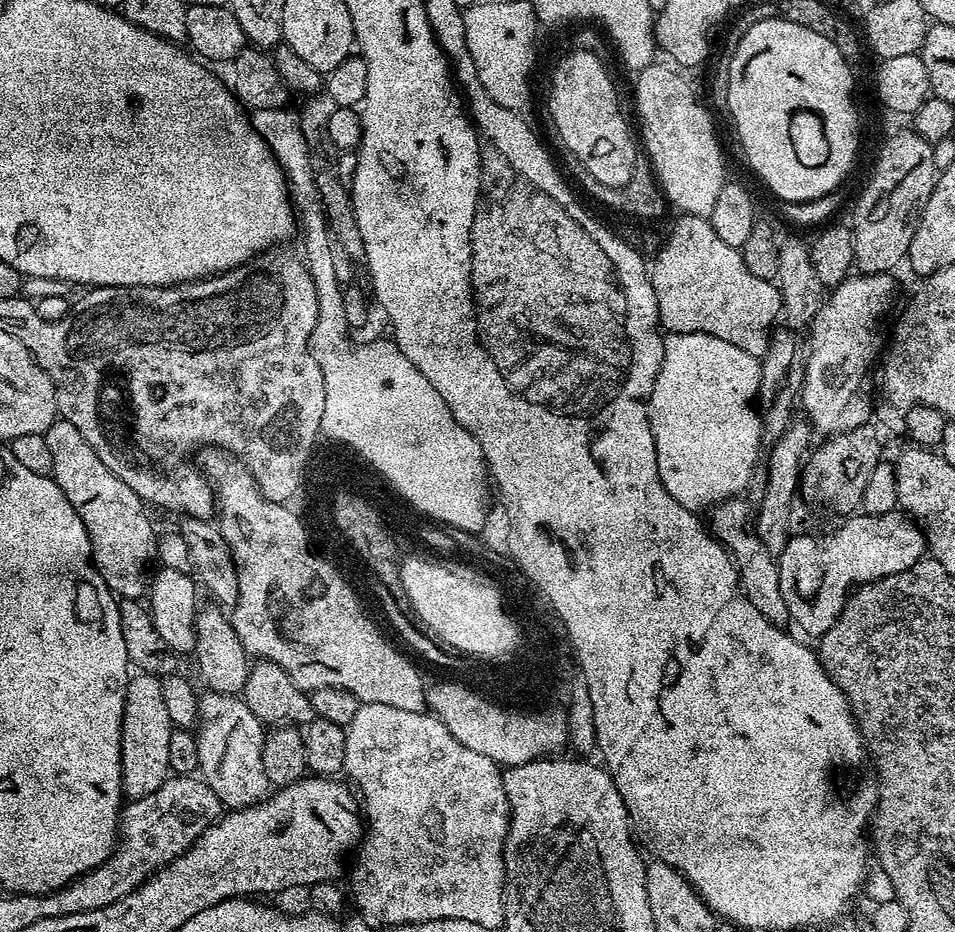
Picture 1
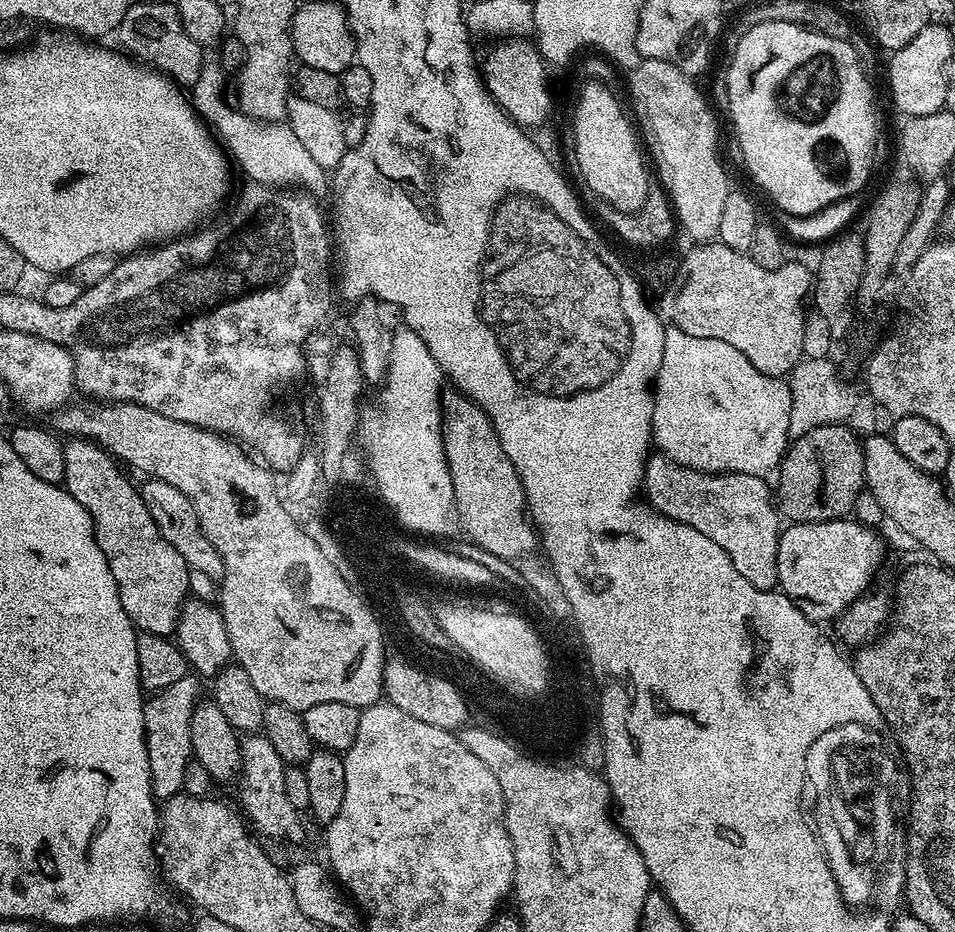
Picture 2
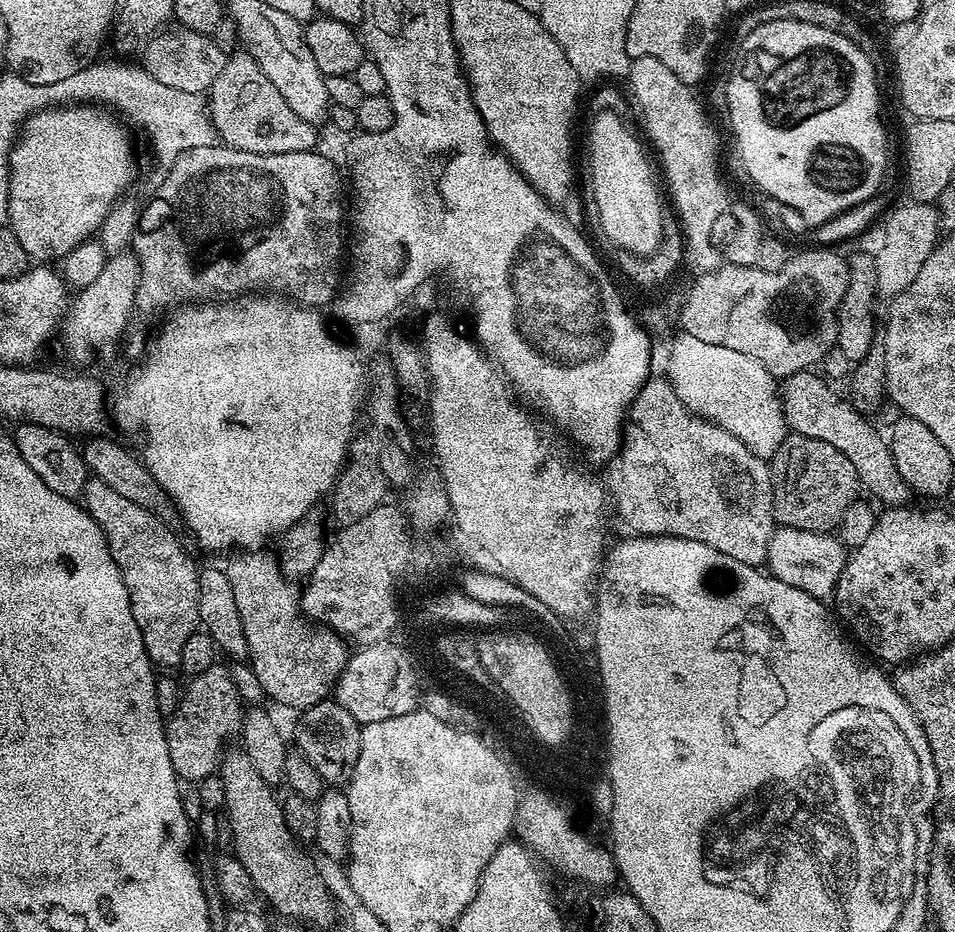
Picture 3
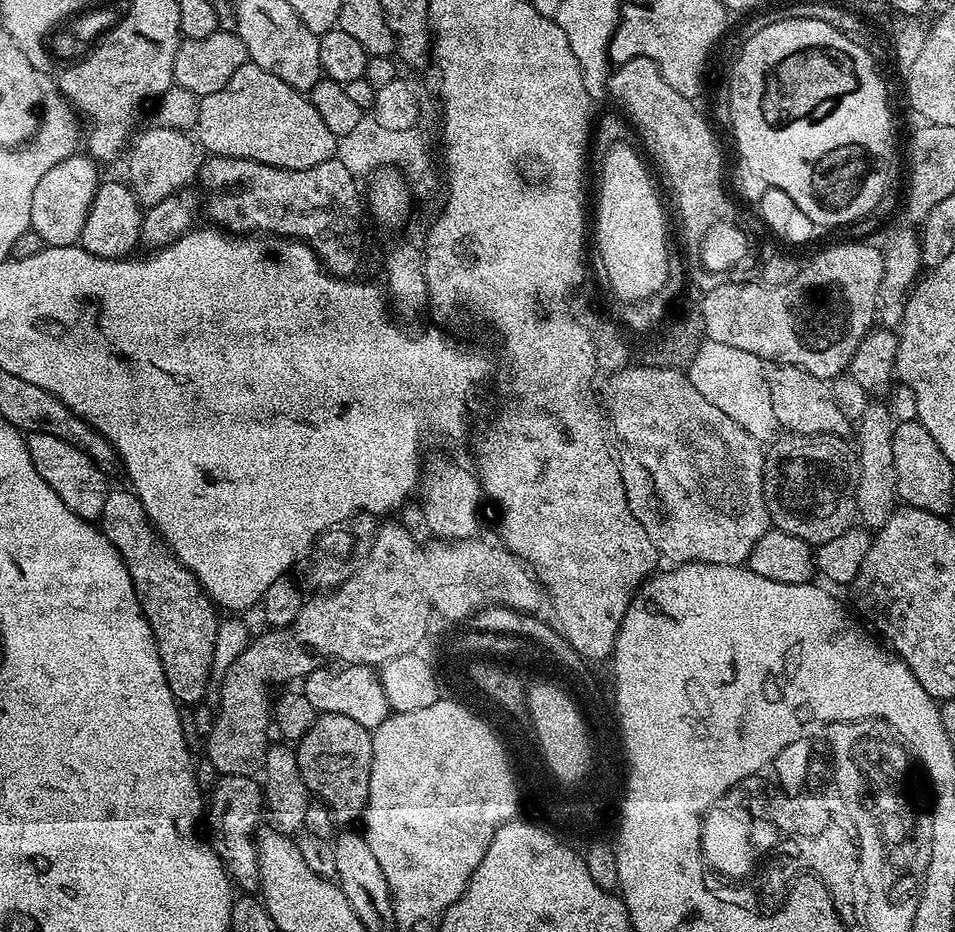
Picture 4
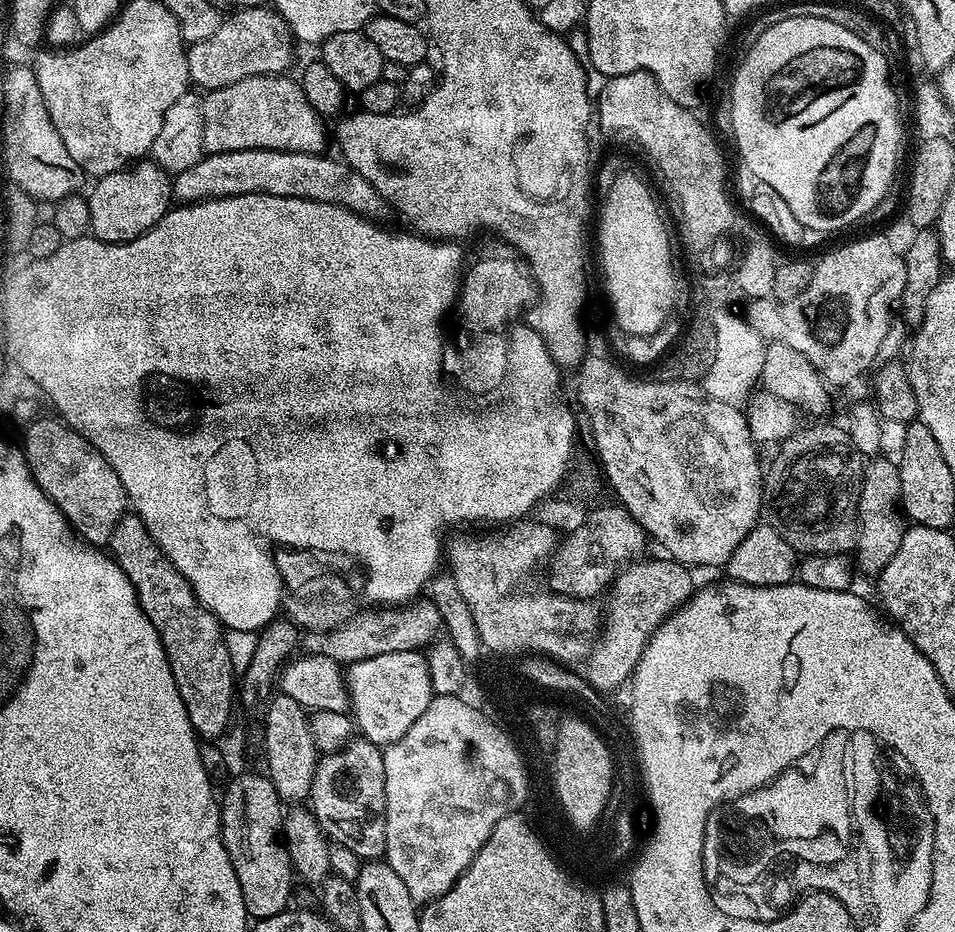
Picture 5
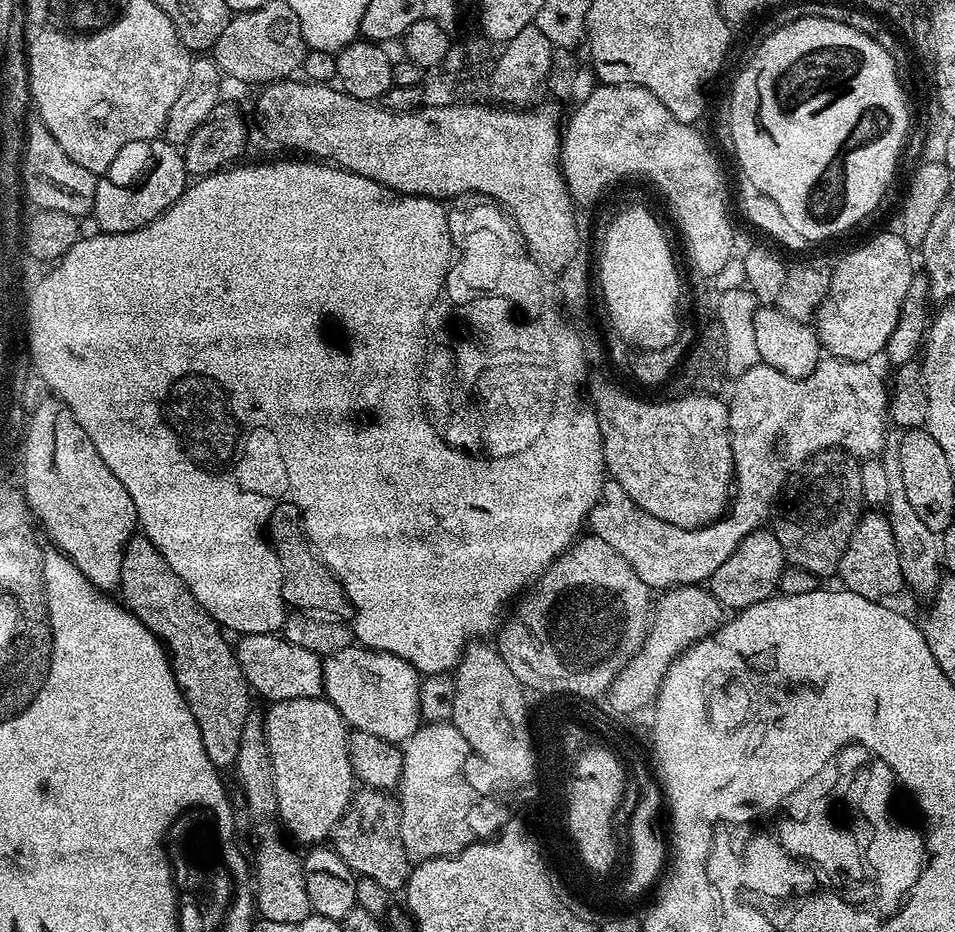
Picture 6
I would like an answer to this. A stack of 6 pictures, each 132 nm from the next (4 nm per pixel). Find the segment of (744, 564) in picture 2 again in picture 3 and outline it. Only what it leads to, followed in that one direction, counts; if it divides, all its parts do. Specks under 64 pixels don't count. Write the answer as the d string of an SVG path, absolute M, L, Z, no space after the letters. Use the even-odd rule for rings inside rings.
M650 378L640 388L640 393L634 398L632 407L628 409L624 434L618 461L620 460L620 481L616 484L616 500L614 496L614 512L624 519L624 524L629 533L638 536L673 536L674 538L690 538L698 542L706 542L706 546L714 546L714 550L722 550L734 562L742 562L751 568L763 565L768 558L770 550L770 538L775 534L778 527L776 516L772 512L772 470L766 463L765 457L756 456L747 448L741 440L734 438L726 430L722 430L717 424L696 416L686 405L674 394L672 385L667 379Z

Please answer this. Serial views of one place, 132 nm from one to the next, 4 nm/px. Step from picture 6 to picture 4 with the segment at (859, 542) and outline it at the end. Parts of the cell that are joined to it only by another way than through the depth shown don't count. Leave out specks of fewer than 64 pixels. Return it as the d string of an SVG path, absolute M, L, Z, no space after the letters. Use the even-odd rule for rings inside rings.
M870 402L854 428L854 448L858 453L856 473L856 515L869 530L878 530L898 507L896 475L894 474L894 430L897 421L884 402Z

